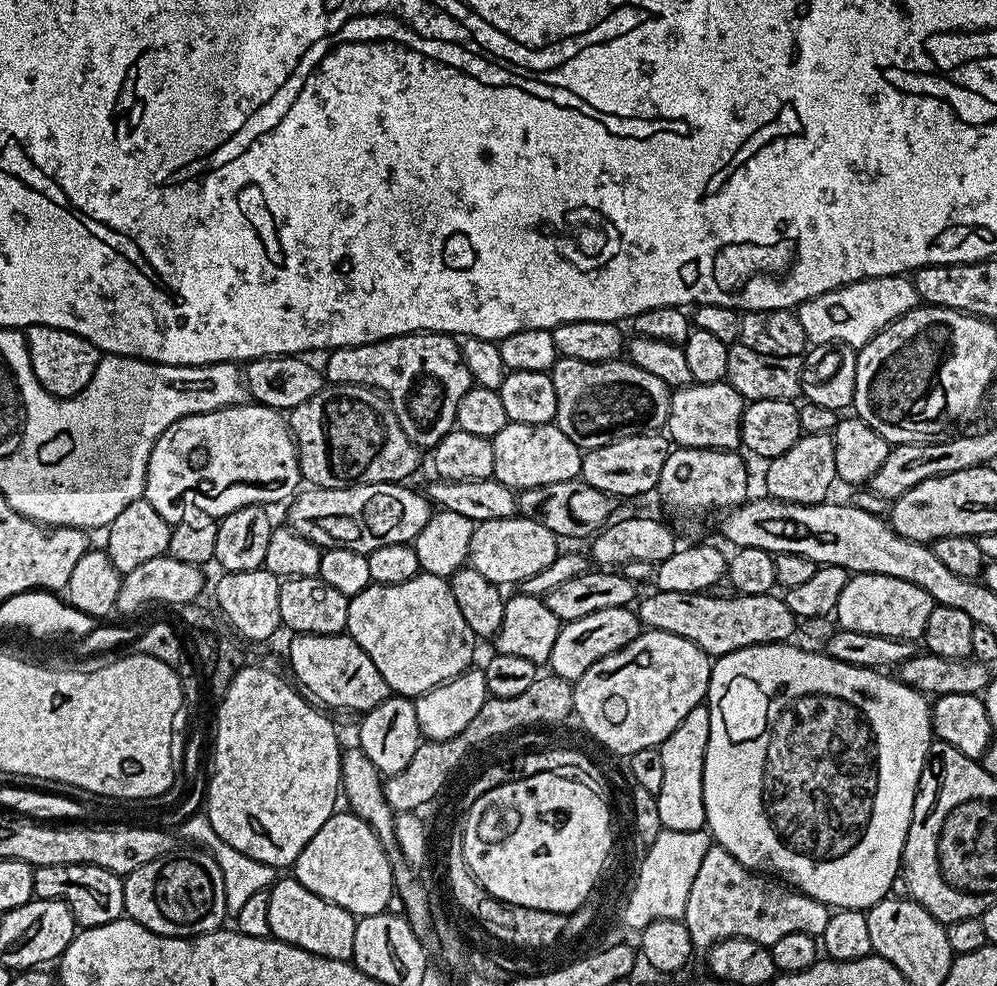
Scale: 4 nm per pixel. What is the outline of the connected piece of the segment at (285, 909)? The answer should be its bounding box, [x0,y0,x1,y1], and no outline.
[268,878,357,961]

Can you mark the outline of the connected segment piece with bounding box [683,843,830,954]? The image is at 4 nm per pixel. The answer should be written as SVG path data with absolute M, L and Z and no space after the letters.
M713 843L706 850L702 866L699 867L698 874L691 883L683 922L686 930L690 930L693 949L697 953L704 954L723 940L753 940L771 946L786 934L810 934L818 938L826 930L829 915L828 905L810 898L805 892L796 891L795 888L771 875L761 874L742 866L742 862L735 860L721 844Z

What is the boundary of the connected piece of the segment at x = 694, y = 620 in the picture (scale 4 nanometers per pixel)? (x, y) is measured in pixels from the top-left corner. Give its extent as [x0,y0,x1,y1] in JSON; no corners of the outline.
[634,590,798,658]

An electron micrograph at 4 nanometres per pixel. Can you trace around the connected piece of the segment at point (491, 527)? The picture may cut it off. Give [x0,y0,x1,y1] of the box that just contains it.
[467,514,558,586]

